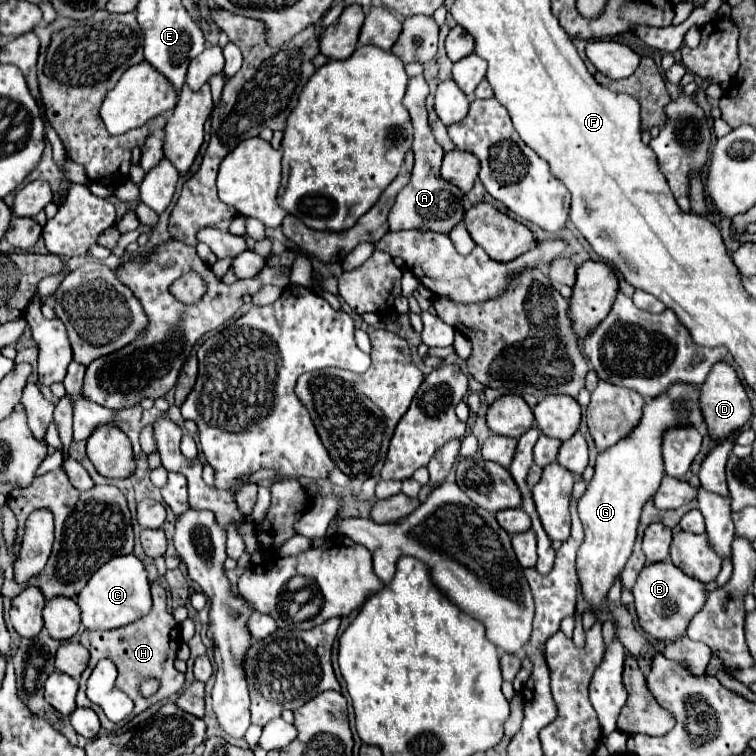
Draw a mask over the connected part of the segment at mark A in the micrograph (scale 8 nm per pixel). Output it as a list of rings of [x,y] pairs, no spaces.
[[[422,75],[410,79],[408,91],[404,95],[404,107],[410,111],[412,123],[414,123],[414,169],[408,185],[398,193],[396,203],[388,215],[390,231],[402,231],[402,229],[416,229],[420,225],[428,225],[436,233],[448,233],[456,223],[462,221],[464,217],[464,193],[450,185],[444,183],[440,177],[440,163],[444,157],[442,147],[438,147],[430,125],[428,125],[428,111],[426,111],[426,97],[428,97],[428,83],[424,81]]]

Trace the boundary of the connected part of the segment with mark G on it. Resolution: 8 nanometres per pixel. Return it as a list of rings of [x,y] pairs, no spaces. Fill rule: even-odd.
[[[684,383],[672,387],[666,395],[660,395],[658,399],[646,403],[644,417],[638,423],[638,427],[628,437],[618,441],[614,447],[602,451],[596,459],[594,477],[578,503],[578,515],[584,523],[586,537],[582,541],[576,561],[582,597],[594,613],[600,613],[610,587],[624,571],[636,541],[640,511],[644,503],[660,487],[660,479],[664,475],[660,449],[662,431],[678,423],[698,425],[698,429],[704,429],[702,411],[698,405],[698,389],[686,387]]]

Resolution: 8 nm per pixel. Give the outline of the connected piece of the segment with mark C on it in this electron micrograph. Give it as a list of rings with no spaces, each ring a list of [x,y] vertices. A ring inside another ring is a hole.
[[[136,555],[114,557],[102,565],[78,595],[82,625],[86,629],[116,629],[144,617],[152,607],[150,581],[142,561]]]

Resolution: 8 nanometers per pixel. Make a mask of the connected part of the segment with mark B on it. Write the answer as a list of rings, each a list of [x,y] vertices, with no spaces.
[[[672,561],[646,565],[638,575],[632,593],[640,627],[654,639],[664,639],[664,641],[676,641],[678,637],[682,637],[686,633],[690,619],[702,609],[702,603],[706,601],[704,585],[684,575]]]

